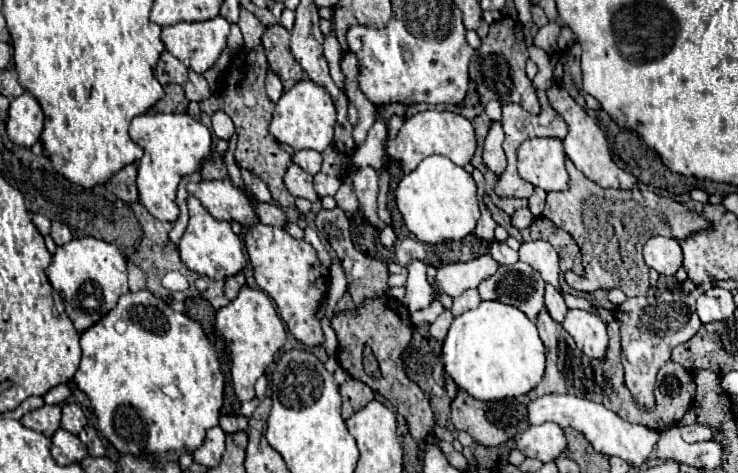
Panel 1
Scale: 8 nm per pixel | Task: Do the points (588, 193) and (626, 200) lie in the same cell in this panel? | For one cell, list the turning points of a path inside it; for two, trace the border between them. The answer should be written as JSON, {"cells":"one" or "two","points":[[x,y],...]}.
{"cells":"one","points":[[609,206]]}

